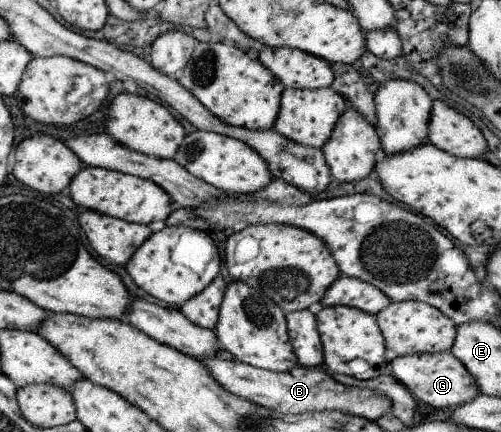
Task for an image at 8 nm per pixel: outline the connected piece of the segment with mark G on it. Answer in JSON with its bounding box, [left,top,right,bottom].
[389,350,481,410]

